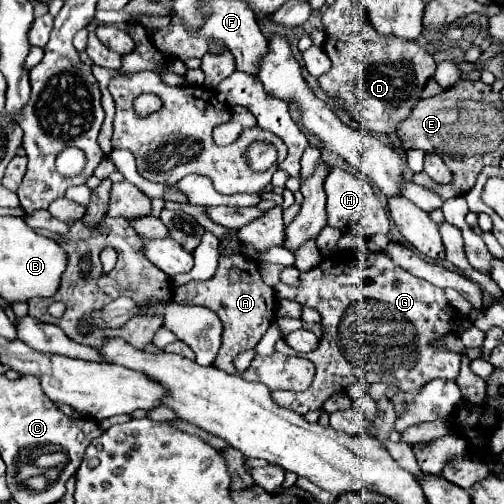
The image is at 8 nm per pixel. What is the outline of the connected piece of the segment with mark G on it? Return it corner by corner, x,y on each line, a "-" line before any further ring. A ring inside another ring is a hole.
364,249
364,263
354,264
354,255
352,252
347,252
346,258
338,256
338,258
327,259
324,265
322,263
310,271
301,272
300,285
296,287
286,285
281,281
274,287
274,291
280,299
296,299
298,303
314,307
322,315
322,331
324,331
318,347
310,353
296,353
286,343
286,339
278,339
276,351
285,355
302,355
302,357
310,359
316,367
316,377
306,391
302,391
302,393
274,391
272,393
272,399
280,407
296,411
300,415
306,415
308,411
314,411
314,409
322,409
322,405
328,397
332,397
336,393
344,393
360,377
364,377
368,383
378,383
378,381
394,383
402,391
414,391
436,377
442,377
442,379
458,377
460,353
452,353
452,351
440,349
436,345
436,339
450,333
450,321
456,319
456,315
452,315
454,309
450,307
450,303
444,297
444,289
434,287
432,283
410,275
402,267
396,267
392,263
392,259
388,259
388,255
374,253
370,249
-
319,269
324,269
324,277
319,277
-
350,303
352,303
352,313
356,311
356,315
360,315
360,323
348,323
350,327
344,327
344,333
342,333
342,331
338,331
338,325
340,325
346,309
350,309

